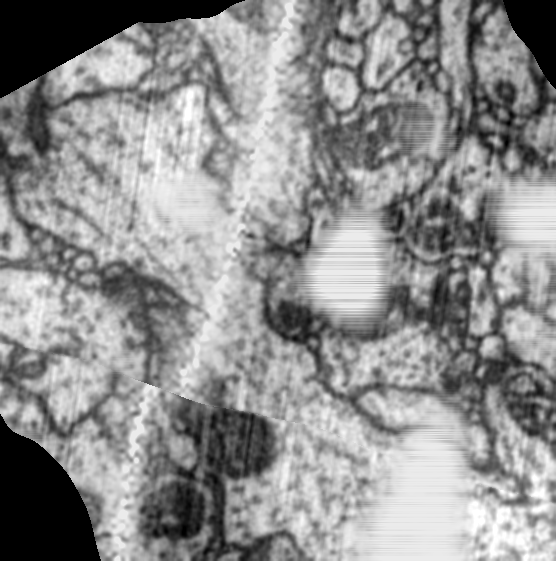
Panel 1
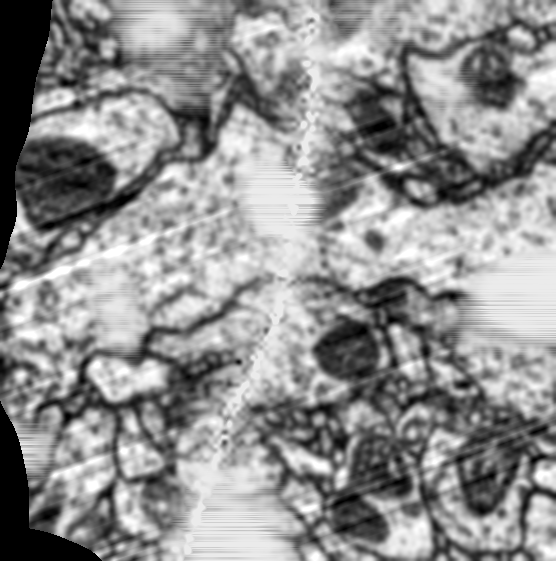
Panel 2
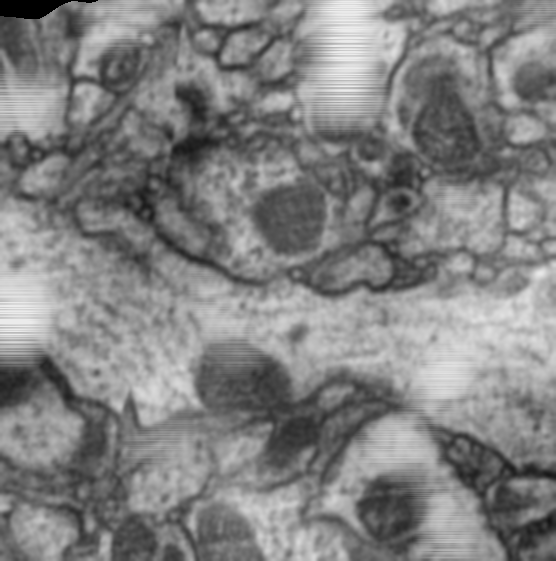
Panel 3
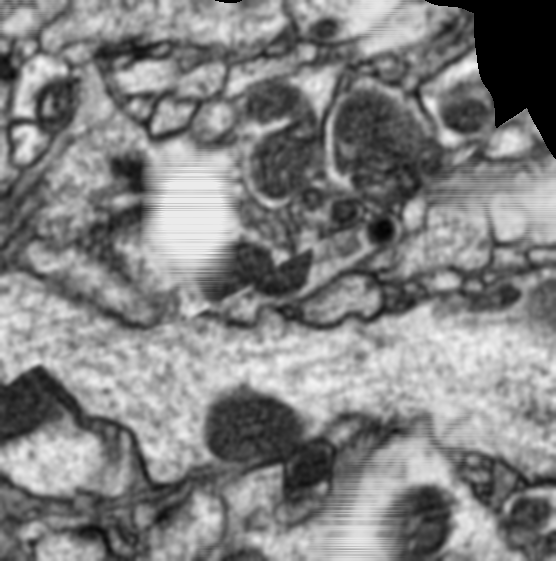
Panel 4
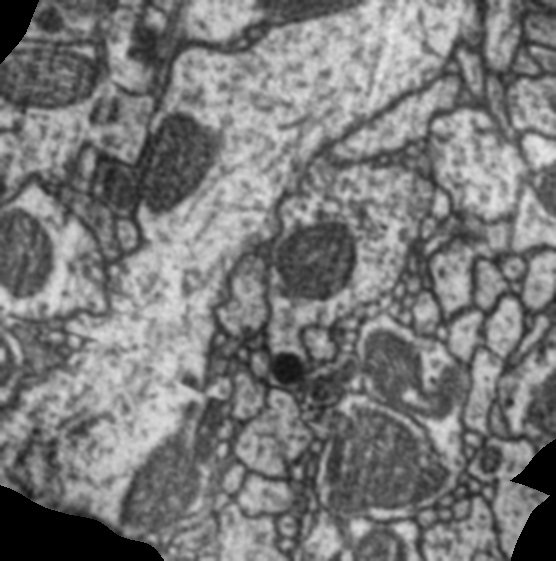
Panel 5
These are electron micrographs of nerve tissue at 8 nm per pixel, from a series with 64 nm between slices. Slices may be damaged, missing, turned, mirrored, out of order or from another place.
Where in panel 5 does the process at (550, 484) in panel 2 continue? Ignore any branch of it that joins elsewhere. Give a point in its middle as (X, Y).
(324, 541)

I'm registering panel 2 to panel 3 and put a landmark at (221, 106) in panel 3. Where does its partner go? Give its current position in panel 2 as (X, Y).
(261, 450)

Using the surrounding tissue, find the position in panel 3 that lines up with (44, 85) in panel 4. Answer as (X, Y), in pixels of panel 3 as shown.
(111, 46)

